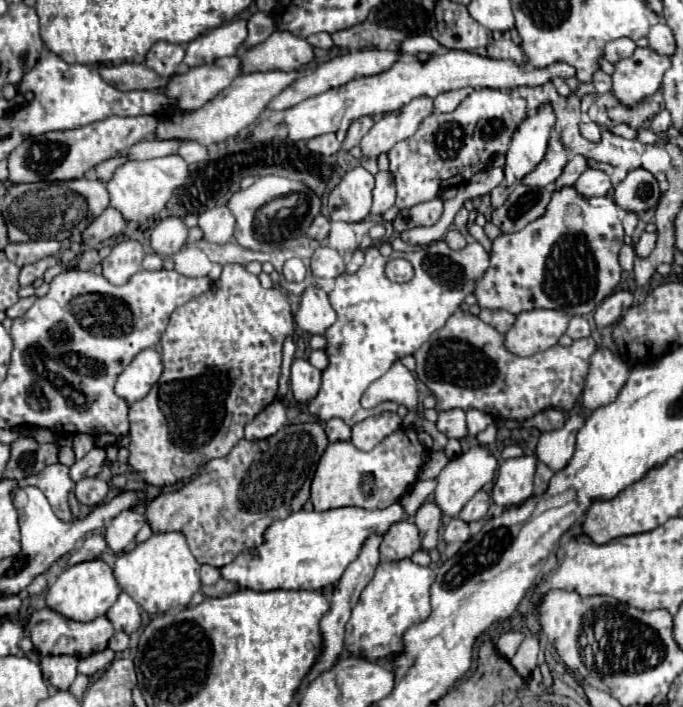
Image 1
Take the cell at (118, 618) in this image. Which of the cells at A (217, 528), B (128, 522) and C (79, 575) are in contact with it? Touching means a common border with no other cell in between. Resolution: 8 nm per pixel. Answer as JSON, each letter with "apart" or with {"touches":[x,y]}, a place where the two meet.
{"A":"apart","B":"apart","C":{"touches":[113,603]}}

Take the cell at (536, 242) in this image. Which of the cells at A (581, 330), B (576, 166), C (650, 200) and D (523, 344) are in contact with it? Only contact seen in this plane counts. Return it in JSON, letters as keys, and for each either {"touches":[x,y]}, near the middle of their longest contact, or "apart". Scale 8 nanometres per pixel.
{"A":{"touches":[579,315]},"B":{"touches":[564,186]},"C":{"touches":[616,203]},"D":{"touches":[546,308]}}

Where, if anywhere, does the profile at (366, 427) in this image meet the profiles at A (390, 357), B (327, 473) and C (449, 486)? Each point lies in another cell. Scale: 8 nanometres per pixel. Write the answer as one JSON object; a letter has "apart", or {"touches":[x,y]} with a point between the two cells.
{"A":{"touches":[374,415]},"B":{"touches":[375,445]},"C":"apart"}

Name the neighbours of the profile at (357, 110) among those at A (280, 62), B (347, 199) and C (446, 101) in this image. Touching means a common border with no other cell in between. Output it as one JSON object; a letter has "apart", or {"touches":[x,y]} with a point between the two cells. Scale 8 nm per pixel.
{"A":"apart","B":"apart","C":{"touches":[453,89]}}

